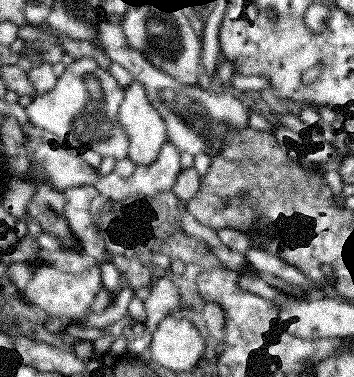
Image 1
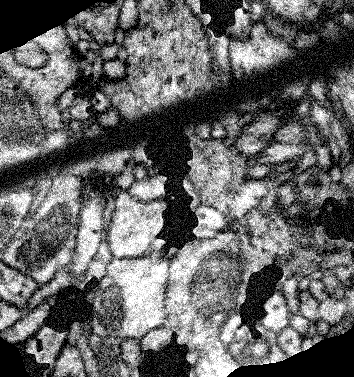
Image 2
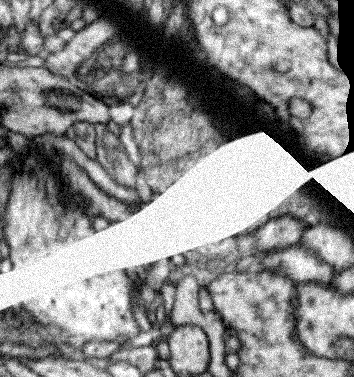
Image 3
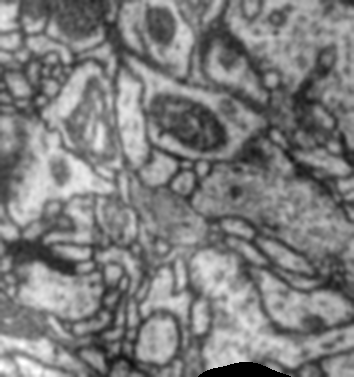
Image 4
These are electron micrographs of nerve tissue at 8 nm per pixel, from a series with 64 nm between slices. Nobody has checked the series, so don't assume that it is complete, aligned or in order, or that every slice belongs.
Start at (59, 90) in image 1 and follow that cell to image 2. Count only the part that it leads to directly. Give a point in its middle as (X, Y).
(129, 303)

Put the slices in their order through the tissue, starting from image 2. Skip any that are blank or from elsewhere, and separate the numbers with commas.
2, 1, 4, 3

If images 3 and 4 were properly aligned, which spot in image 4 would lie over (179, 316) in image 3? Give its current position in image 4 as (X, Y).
(150, 304)

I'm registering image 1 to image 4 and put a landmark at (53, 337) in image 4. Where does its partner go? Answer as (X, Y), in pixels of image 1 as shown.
(52, 342)

